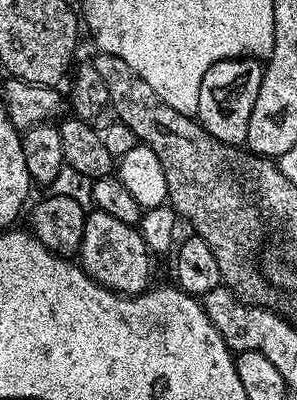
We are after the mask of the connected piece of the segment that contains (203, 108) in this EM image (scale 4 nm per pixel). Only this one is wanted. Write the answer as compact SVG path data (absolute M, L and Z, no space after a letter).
M253 57L225 59L200 81L200 105L197 120L212 138L223 145L242 145L248 133L248 117L252 117L252 105L256 105L256 93L260 93L263 64Z

